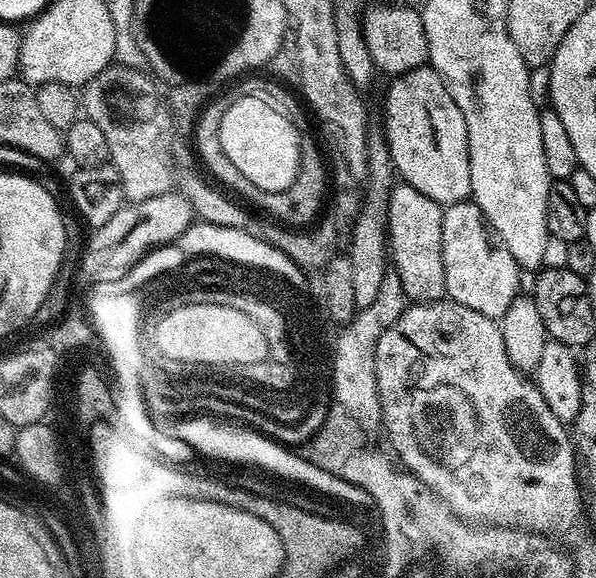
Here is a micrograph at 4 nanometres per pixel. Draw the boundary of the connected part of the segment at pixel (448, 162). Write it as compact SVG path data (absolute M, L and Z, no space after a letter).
M425 66L397 76L389 84L384 128L388 131L386 143L395 175L441 206L467 201L472 195L468 127L444 79Z

